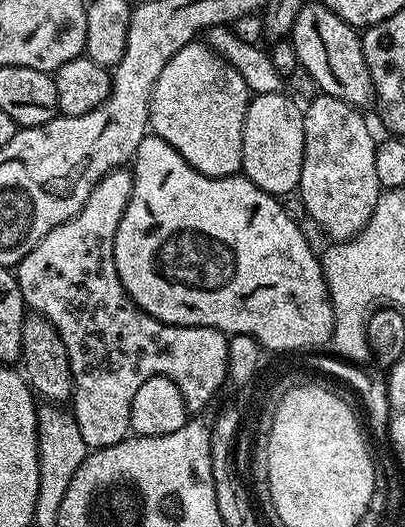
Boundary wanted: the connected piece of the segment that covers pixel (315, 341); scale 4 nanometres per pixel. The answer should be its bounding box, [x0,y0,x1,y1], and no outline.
[114,132,334,350]

